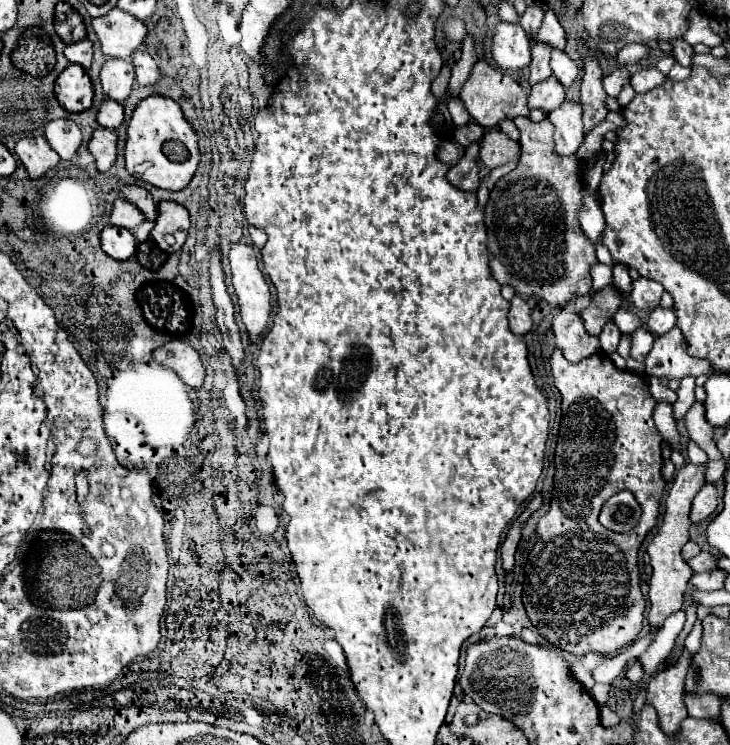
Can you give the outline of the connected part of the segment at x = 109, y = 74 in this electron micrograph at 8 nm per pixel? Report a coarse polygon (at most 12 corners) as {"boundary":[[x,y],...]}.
{"boundary":[[108,59],[104,93],[122,103],[134,85],[134,65]]}

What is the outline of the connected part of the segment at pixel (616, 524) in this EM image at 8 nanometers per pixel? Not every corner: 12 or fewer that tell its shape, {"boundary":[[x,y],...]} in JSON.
{"boundary":[[630,491],[604,503],[600,523],[616,533],[630,531],[640,505]]}

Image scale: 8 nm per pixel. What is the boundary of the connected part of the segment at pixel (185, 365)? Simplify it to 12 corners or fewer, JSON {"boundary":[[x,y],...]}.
{"boundary":[[182,341],[154,351],[190,387],[202,387],[206,369],[198,351]]}

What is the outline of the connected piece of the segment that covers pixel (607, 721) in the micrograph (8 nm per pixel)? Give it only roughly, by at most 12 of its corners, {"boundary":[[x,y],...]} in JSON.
{"boundary":[[600,709],[600,721],[606,727],[616,727],[620,717],[608,709]]}

